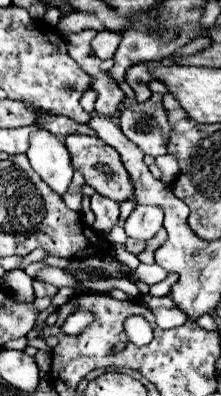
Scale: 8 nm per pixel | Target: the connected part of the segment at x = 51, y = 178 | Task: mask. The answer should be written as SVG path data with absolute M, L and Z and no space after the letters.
M40 128L30 136L30 150L28 150L28 160L32 168L46 180L46 184L64 196L68 190L68 184L72 180L72 164L66 146L60 142L58 136L52 132Z

